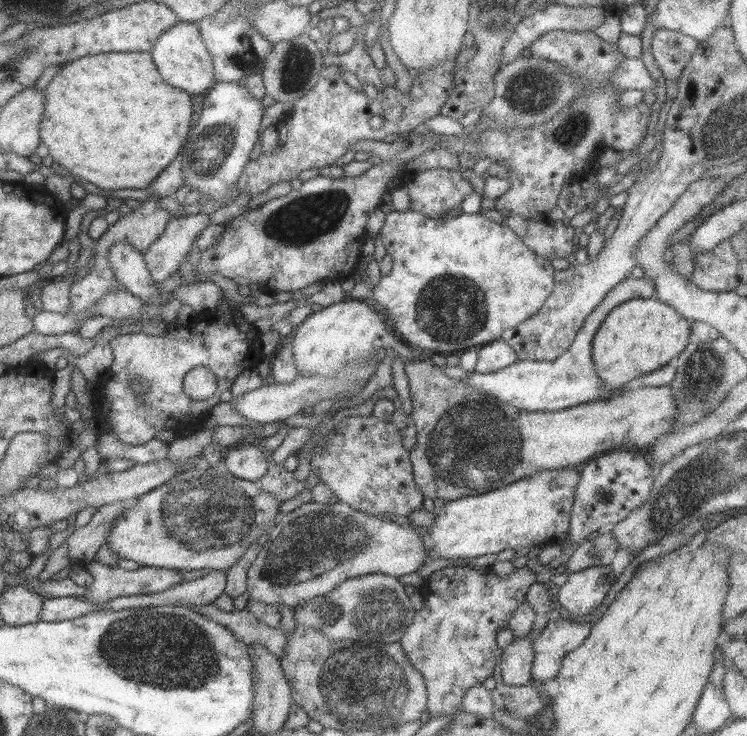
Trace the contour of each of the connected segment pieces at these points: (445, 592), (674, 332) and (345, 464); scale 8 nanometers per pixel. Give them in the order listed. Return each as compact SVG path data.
M468 565L464 566L447 566L438 571L433 572L427 579L428 581L428 594L426 594L425 607L418 610L413 618L412 624L404 631L404 634L399 640L403 649L405 650L406 656L409 661L420 671L423 676L425 685L427 686L427 709L430 713L431 718L440 717L442 715L456 716L462 710L462 701L466 696L466 691L472 686L483 684L483 682L493 676L494 666L500 664L502 660L503 650L496 644L496 634L501 628L508 628L509 620L512 613L525 601L525 596L528 588L536 582L536 574L527 566L522 568L516 568L514 573L509 576L500 577L493 571L492 566L486 567L471 567Z
M636 298L616 306L595 332L593 359L607 398L618 388L668 364L693 340L691 322L672 306L654 298Z
M373 415L346 417L336 427L330 445L324 450L319 446L314 449L310 475L318 474L320 483L327 484L340 502L349 504L356 510L383 519L385 518L383 513L408 518L408 513L411 510L416 510L422 506L425 496L414 482L415 476L410 451L403 447L401 431L398 429L394 424L379 420Z

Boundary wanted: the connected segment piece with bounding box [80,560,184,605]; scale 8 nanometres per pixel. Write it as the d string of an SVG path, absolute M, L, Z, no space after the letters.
M96 560L86 563L86 567L89 570L88 572L92 574L94 581L89 586L88 592L80 597L95 605L121 596L138 596L146 593L154 594L155 592L162 592L175 584L180 584L184 580L180 569L161 569L141 566L138 569L130 571L118 566L104 566Z

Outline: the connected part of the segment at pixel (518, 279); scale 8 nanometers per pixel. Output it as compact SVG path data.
M410 209L404 212L393 211L385 214L385 216L386 220L381 228L380 237L386 248L387 255L393 260L393 268L388 275L382 276L378 286L372 290L372 301L380 303L382 307L388 310L392 327L396 329L403 342L422 350L424 353L454 354L462 352L468 347L482 346L490 341L500 339L504 330L518 326L520 322L524 322L532 314L536 314L544 306L544 302L548 300L550 293L554 292L555 270L551 262L532 252L530 248L523 244L516 233L504 223L499 224L498 222L490 221L479 212L474 214L459 214L446 221L433 219L431 216Z

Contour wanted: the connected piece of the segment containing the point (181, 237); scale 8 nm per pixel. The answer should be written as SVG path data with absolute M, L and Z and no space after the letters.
M211 214L172 216L166 230L153 242L143 258L156 283L173 275L189 256L200 232L211 224Z

